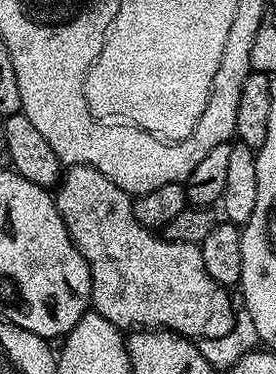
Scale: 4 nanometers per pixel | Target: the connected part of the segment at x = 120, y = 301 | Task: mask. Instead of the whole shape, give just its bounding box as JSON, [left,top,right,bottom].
[55,164,233,340]

